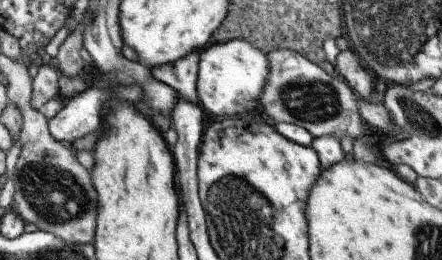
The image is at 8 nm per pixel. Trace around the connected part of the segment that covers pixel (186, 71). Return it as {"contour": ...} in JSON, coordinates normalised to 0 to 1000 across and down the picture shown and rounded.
{"contour":[[[432,196],[432,212],[419,212],[414,227],[396,235],[391,250],[373,250],[373,258],[355,258],[346,265],[346,296],[378,319],[382,335],[391,335],[405,373],[414,373],[419,388],[437,388],[446,396],[446,350],[441,350],[441,281],[446,281],[446,212],[452,196]]]}

